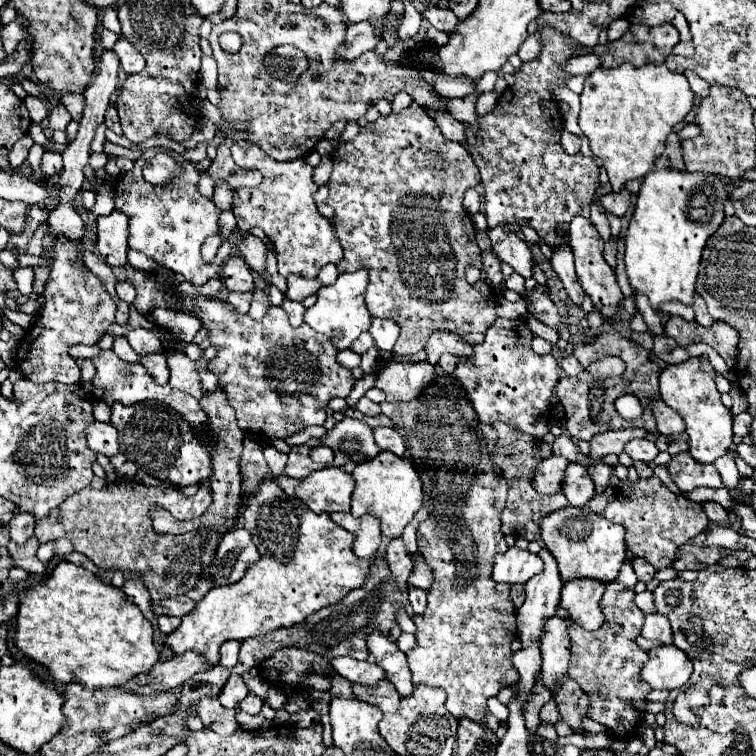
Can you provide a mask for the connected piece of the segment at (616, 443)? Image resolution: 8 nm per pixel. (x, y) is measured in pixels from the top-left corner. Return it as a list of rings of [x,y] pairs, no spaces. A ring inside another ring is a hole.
[[[626,428],[626,430],[608,430],[602,434],[596,434],[590,440],[590,454],[588,458],[600,460],[606,454],[622,454],[624,446],[632,438],[646,438],[648,432],[640,428]]]

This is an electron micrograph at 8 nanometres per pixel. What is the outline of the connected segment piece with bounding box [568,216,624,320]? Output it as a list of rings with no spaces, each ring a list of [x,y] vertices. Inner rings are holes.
[[[576,216],[572,222],[570,222],[570,230],[568,230],[568,238],[570,238],[570,246],[572,246],[572,252],[574,252],[574,262],[576,262],[576,276],[578,276],[578,282],[582,286],[582,290],[586,292],[586,296],[590,296],[594,308],[602,314],[602,318],[614,318],[616,316],[616,310],[620,306],[620,302],[624,300],[618,284],[616,284],[616,276],[614,276],[614,270],[606,264],[606,260],[602,258],[602,248],[604,248],[604,242],[600,240],[598,236],[598,230],[586,220],[586,218],[580,218]]]

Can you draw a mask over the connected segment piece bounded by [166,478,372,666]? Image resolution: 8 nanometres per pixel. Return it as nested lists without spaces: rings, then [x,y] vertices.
[[[264,478],[254,494],[244,498],[244,512],[242,512],[242,526],[250,532],[252,542],[256,544],[260,558],[252,564],[244,578],[230,586],[214,586],[190,614],[182,616],[182,624],[166,636],[166,646],[176,654],[184,654],[188,650],[198,652],[206,658],[208,666],[218,664],[218,648],[226,640],[246,640],[252,636],[268,634],[278,628],[294,626],[304,622],[310,614],[318,612],[324,606],[338,604],[350,590],[360,588],[370,574],[372,560],[356,558],[352,554],[354,536],[344,528],[336,526],[328,514],[314,514],[308,510],[298,498],[288,496],[278,484],[270,478]]]

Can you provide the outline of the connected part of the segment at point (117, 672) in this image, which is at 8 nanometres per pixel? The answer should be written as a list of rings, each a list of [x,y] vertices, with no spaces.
[[[60,562],[46,582],[32,584],[30,590],[20,594],[14,644],[32,662],[42,664],[50,672],[52,682],[66,684],[76,680],[86,688],[122,686],[122,682],[134,674],[148,672],[160,658],[152,642],[152,624],[144,618],[138,606],[130,604],[120,588],[70,562]]]

